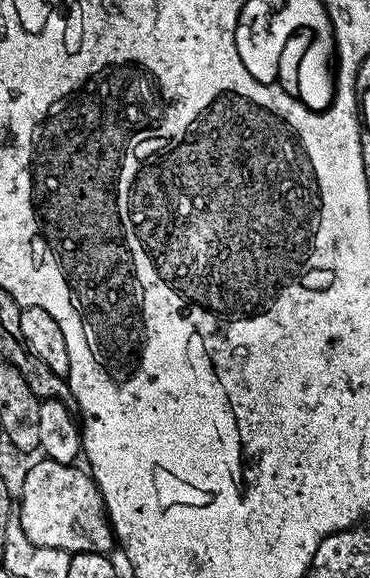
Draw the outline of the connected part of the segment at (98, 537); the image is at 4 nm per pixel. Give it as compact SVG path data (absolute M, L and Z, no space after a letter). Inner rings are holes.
M39 459L36 465L29 466L23 477L23 494L17 497L17 525L42 549L60 549L70 554L110 554L117 545L101 491L90 472L78 464Z

